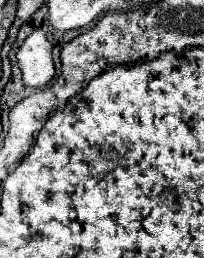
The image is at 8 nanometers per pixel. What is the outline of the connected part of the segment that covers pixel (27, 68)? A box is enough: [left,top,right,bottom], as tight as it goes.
[17,28,55,88]

